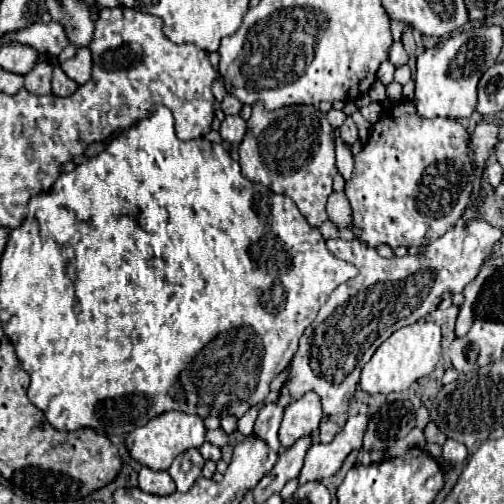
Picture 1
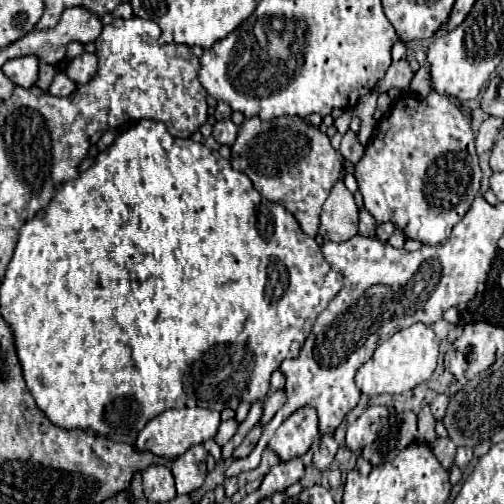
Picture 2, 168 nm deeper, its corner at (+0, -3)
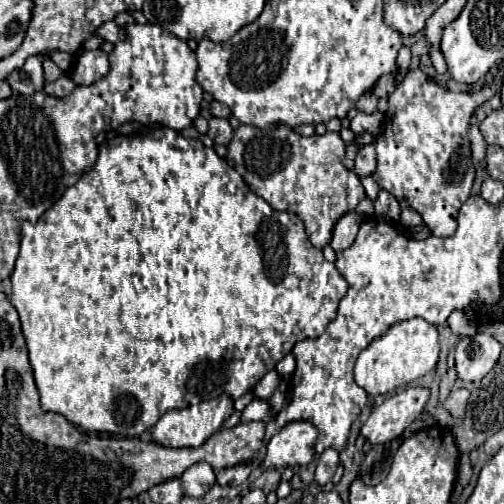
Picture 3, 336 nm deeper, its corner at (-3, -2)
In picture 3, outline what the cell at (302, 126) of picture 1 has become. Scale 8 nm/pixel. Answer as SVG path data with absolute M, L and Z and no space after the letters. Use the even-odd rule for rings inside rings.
M241 125L227 145L227 163L245 179L249 189L263 197L275 211L297 215L307 229L313 247L323 249L331 241L335 223L365 197L359 175L343 165L347 143L339 133L301 137L285 125L257 129Z

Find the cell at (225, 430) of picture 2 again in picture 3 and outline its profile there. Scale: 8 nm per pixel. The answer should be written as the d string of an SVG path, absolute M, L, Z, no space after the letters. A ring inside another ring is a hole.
M255 399L243 409L241 421L269 421L273 415L273 409L267 399Z

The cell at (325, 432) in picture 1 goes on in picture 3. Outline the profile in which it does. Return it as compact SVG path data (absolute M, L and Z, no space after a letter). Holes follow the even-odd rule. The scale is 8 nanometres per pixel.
M327 449L327 453L323 453L317 461L317 469L315 469L315 483L317 485L325 485L331 481L335 469L339 465L339 453L335 453L335 449Z

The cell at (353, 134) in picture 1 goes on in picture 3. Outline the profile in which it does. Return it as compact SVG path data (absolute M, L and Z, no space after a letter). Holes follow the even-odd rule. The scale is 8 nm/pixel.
M363 145L355 157L355 171L359 173L359 177L367 177L375 173L375 167L377 167L375 145Z

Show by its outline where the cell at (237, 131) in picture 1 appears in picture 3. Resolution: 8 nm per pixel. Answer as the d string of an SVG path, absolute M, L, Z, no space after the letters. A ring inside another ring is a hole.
M211 117L211 119L209 119L209 131L207 131L207 135L209 135L215 143L219 143L219 145L227 145L227 143L231 141L231 137L233 137L233 129L231 129L231 125L229 125L227 119Z

